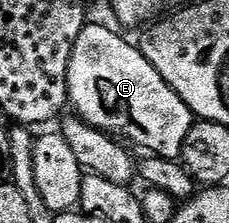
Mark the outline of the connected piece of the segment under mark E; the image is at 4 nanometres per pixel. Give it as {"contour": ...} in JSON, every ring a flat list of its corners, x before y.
{"contour":[[89,22,82,29,78,41,72,43,72,56,68,66,68,98,71,106,76,106,75,114,79,118,85,119,99,131,123,137,129,144,137,143,138,146,145,147,145,152,161,155,163,159,179,160,183,156,184,142,194,122,192,111,182,97,159,75,158,69,142,54,139,46,135,42,127,43,119,35,121,32,116,31,111,31,100,23]]}

